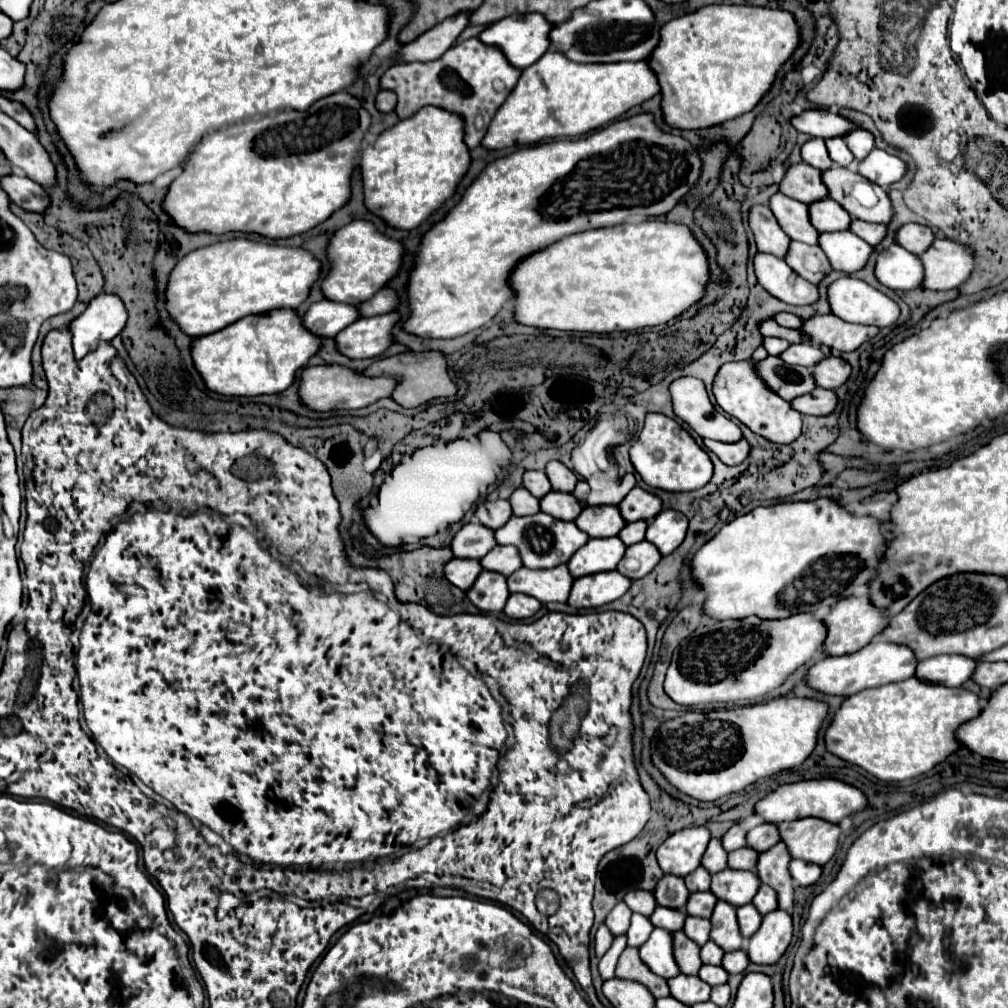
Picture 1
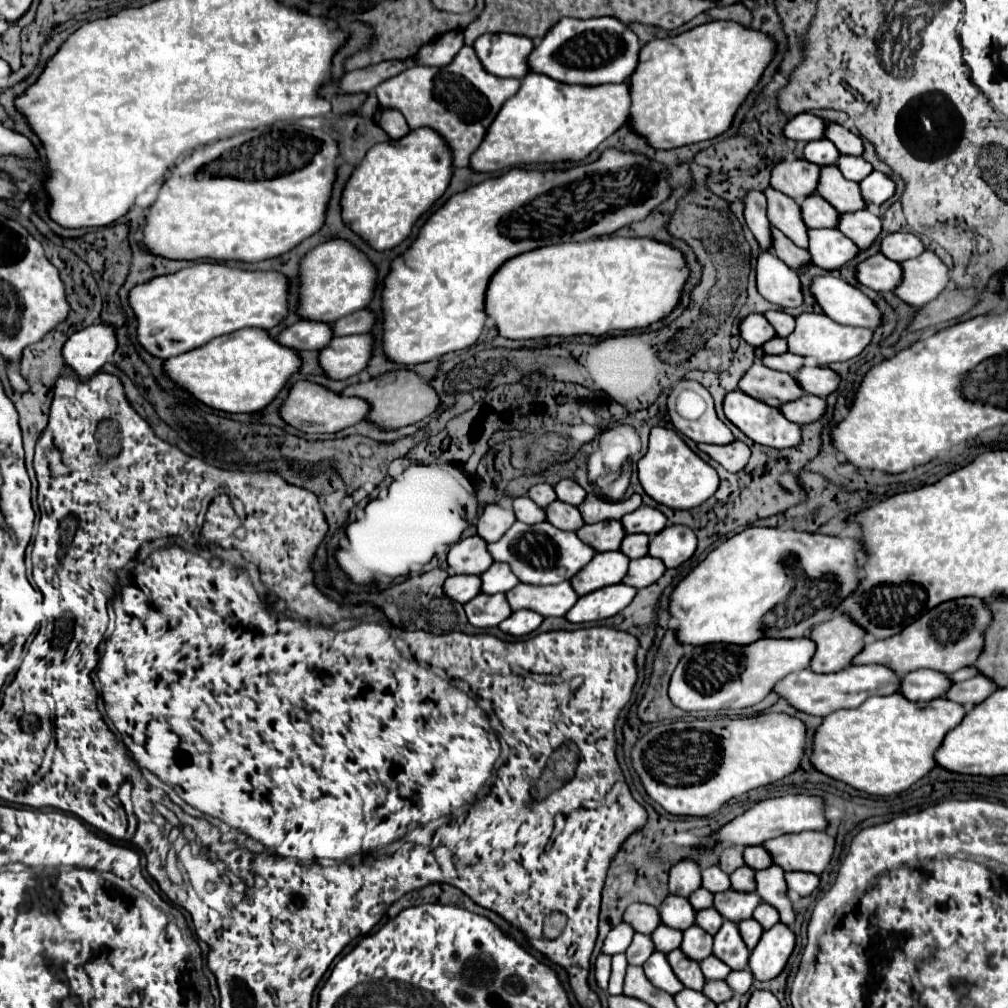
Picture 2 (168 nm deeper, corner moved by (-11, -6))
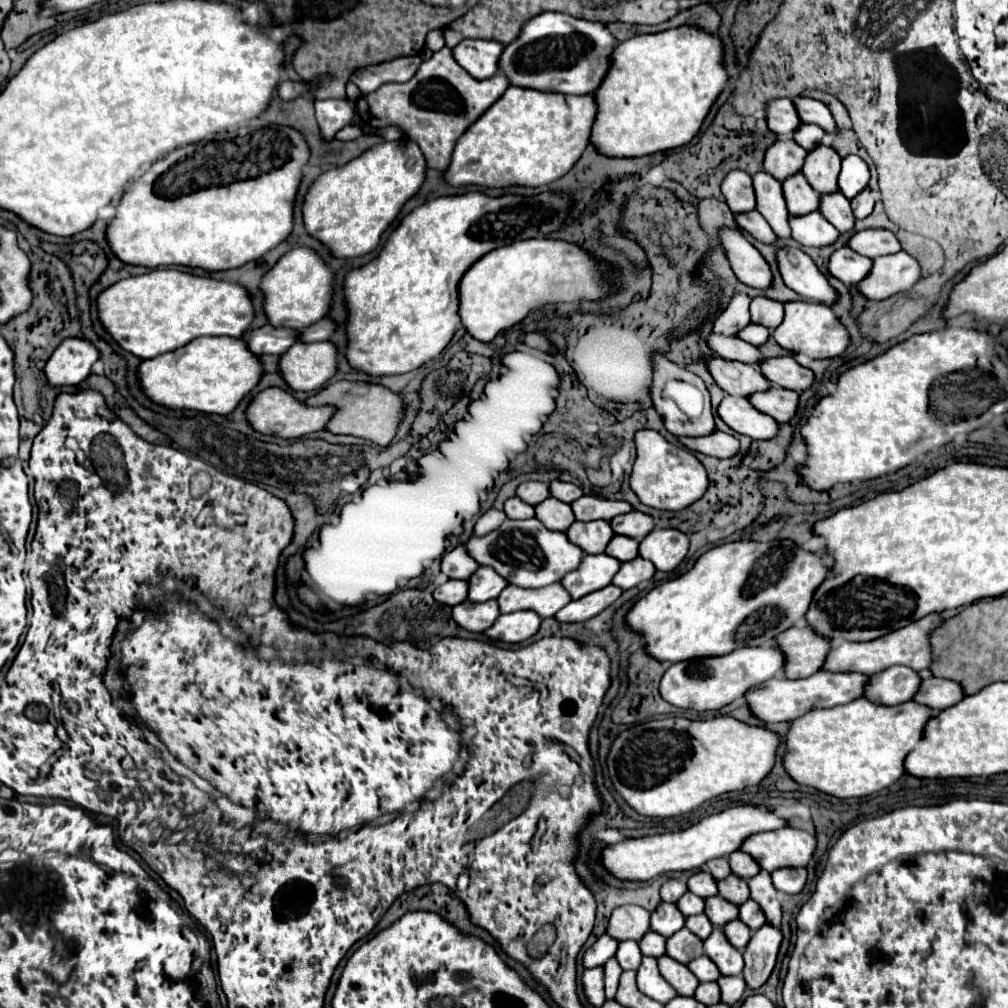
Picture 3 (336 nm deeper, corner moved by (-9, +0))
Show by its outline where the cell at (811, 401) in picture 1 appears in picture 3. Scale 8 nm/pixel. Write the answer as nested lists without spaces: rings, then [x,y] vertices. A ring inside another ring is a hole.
[[[774,385],[768,391],[750,397],[750,403],[754,403],[758,411],[772,415],[778,423],[786,423],[796,415],[798,401],[800,401],[800,393],[784,389],[780,385]]]

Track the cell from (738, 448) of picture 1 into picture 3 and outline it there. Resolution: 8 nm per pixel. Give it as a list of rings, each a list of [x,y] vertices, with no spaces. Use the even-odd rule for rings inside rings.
[[[714,431],[708,437],[680,437],[680,443],[692,451],[700,451],[716,459],[728,459],[740,449],[740,441],[722,431]]]

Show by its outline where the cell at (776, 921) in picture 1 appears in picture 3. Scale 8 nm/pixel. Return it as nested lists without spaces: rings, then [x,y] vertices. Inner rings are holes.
[[[766,923],[764,927],[752,933],[752,939],[744,951],[744,963],[746,963],[744,979],[748,987],[758,989],[760,985],[766,983],[776,965],[780,943],[782,943],[782,931],[776,929],[774,925]]]

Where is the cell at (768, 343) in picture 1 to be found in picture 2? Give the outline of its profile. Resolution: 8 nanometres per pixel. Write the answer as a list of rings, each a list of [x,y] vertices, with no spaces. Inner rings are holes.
[[[774,337],[770,341],[766,341],[766,345],[762,345],[764,353],[770,353],[770,355],[780,355],[780,353],[786,353],[788,347],[786,347],[786,341],[782,337]]]

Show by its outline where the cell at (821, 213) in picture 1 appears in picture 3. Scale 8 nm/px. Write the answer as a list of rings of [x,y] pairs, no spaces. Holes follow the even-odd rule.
[[[802,173],[792,175],[792,179],[786,179],[782,183],[782,189],[784,189],[784,197],[786,197],[790,215],[798,217],[798,215],[808,215],[820,209],[820,195],[812,191],[812,187],[808,185]]]

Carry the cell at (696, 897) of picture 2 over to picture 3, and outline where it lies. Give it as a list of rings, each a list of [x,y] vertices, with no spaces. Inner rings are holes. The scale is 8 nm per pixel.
[[[688,891],[684,897],[680,897],[678,907],[680,907],[680,911],[682,911],[686,917],[698,915],[698,913],[704,911],[704,899],[700,899],[698,895],[692,895],[692,893]]]

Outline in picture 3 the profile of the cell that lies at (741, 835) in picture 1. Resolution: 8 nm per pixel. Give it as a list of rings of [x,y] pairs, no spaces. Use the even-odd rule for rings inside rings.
[[[726,857],[712,859],[712,861],[708,861],[702,869],[708,871],[708,873],[712,873],[716,879],[724,879],[724,877],[728,877],[728,875],[732,873],[732,871],[730,871],[730,863],[728,863]]]

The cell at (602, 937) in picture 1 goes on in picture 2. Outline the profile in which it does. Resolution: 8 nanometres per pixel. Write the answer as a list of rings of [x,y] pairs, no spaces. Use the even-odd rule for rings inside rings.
[[[598,955],[596,959],[596,967],[594,967],[594,977],[596,977],[596,985],[606,991],[608,985],[608,977],[610,977],[610,955]]]

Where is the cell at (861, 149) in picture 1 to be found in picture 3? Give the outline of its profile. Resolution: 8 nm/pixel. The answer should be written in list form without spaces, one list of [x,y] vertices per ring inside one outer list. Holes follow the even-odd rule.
[[[796,97],[794,103],[796,103],[796,111],[800,111],[802,123],[818,125],[826,133],[832,133],[832,135],[838,133],[838,125],[836,125],[830,109],[824,103],[814,101],[814,99],[806,99],[806,97]]]

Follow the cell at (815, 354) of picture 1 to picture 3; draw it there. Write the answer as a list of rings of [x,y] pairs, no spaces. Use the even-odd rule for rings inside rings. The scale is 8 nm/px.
[[[710,335],[708,337],[708,343],[714,349],[714,353],[718,357],[724,357],[724,359],[738,359],[738,361],[748,363],[748,365],[754,365],[754,367],[760,367],[760,363],[764,361],[764,355],[760,353],[758,347],[748,345],[746,341],[742,341],[738,337]]]

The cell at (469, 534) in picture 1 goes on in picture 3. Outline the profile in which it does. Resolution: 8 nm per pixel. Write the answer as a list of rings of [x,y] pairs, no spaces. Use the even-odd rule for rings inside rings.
[[[464,545],[454,547],[450,553],[442,557],[442,573],[448,579],[470,579],[470,575],[478,569],[480,565],[476,559],[472,559],[466,551]]]

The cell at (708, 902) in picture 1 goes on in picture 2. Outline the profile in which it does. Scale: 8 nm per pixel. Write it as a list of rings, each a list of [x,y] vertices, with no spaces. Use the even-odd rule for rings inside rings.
[[[712,907],[710,909],[702,909],[702,913],[696,913],[696,925],[702,927],[706,933],[716,935],[718,929],[722,927],[722,915],[718,915]]]

